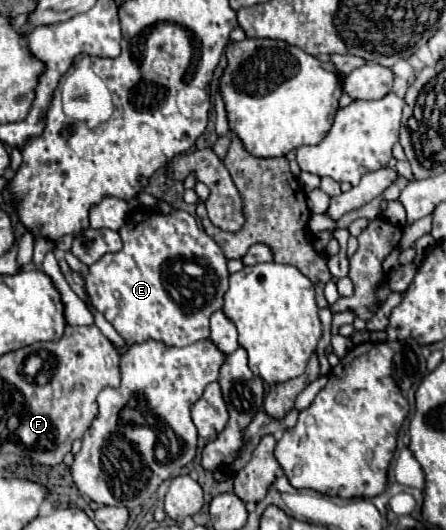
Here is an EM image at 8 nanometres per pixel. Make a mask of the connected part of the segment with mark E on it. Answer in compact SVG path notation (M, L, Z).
M133 211L119 229L123 247L117 253L107 253L89 267L87 293L97 311L115 327L127 343L157 339L167 345L185 347L209 337L209 315L223 307L223 295L229 283L227 259L221 247L197 225L187 211L173 213Z

